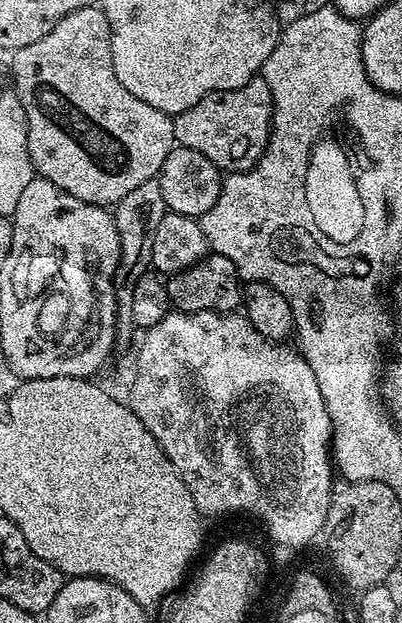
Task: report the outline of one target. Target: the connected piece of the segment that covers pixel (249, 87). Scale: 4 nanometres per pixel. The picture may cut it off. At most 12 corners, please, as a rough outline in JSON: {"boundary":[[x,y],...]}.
{"boundary":[[269,84],[213,92],[174,115],[178,145],[220,171],[261,160]]}

